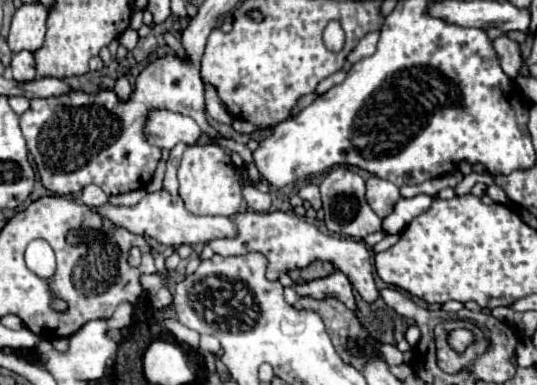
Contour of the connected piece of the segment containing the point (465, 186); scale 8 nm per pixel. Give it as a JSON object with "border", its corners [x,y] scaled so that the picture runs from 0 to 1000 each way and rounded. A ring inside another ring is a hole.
{"border":[[[879,447],[879,452],[872,452],[853,483],[849,483],[849,504],[853,509],[860,509],[860,504],[872,504],[875,494],[879,494],[879,483],[886,478],[886,473],[898,473],[901,462],[894,457],[894,452],[886,452],[886,447]]]}

